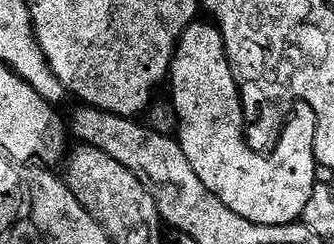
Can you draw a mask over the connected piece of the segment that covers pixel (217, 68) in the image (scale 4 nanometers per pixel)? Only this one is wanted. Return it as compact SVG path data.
M193 22L184 30L175 47L169 73L177 139L185 150L185 158L197 178L201 178L233 214L241 214L241 218L265 226L296 223L316 185L315 115L309 106L299 106L296 117L291 120L291 148L280 147L277 154L254 153L244 136L240 88L231 73L219 29L211 22L199 23Z

